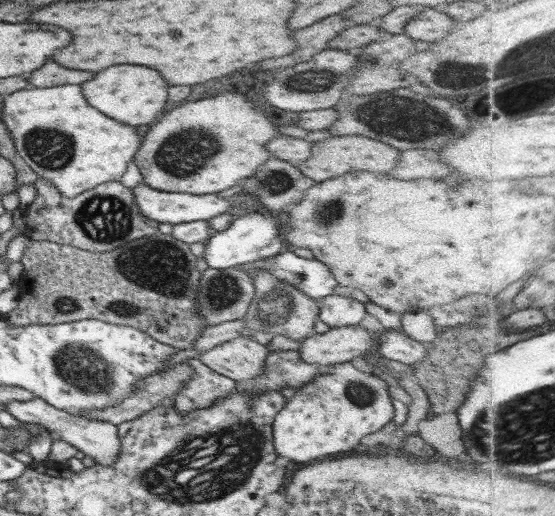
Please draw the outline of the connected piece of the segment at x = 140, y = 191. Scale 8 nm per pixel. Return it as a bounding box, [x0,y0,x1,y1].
[131,183,233,224]

